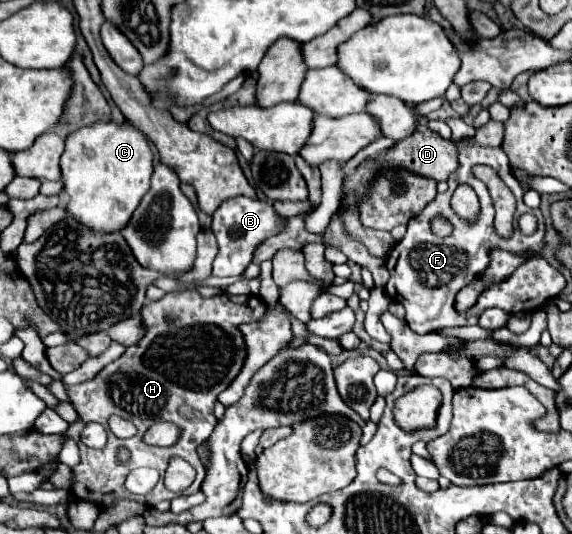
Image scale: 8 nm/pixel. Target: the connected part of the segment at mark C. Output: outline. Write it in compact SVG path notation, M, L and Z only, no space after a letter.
M114 121L96 123L92 127L84 127L70 133L66 137L66 149L60 159L60 169L64 191L70 195L66 211L70 213L70 217L80 221L80 225L98 233L116 233L122 231L124 225L128 225L128 219L132 219L132 213L140 205L144 193L150 189L150 177L154 171L152 151L142 133L138 133L138 129L132 127L130 123L118 127Z

